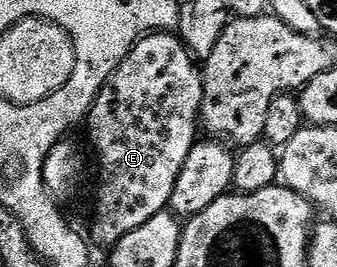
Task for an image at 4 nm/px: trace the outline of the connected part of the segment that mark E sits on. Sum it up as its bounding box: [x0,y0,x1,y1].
[87,32,203,248]

